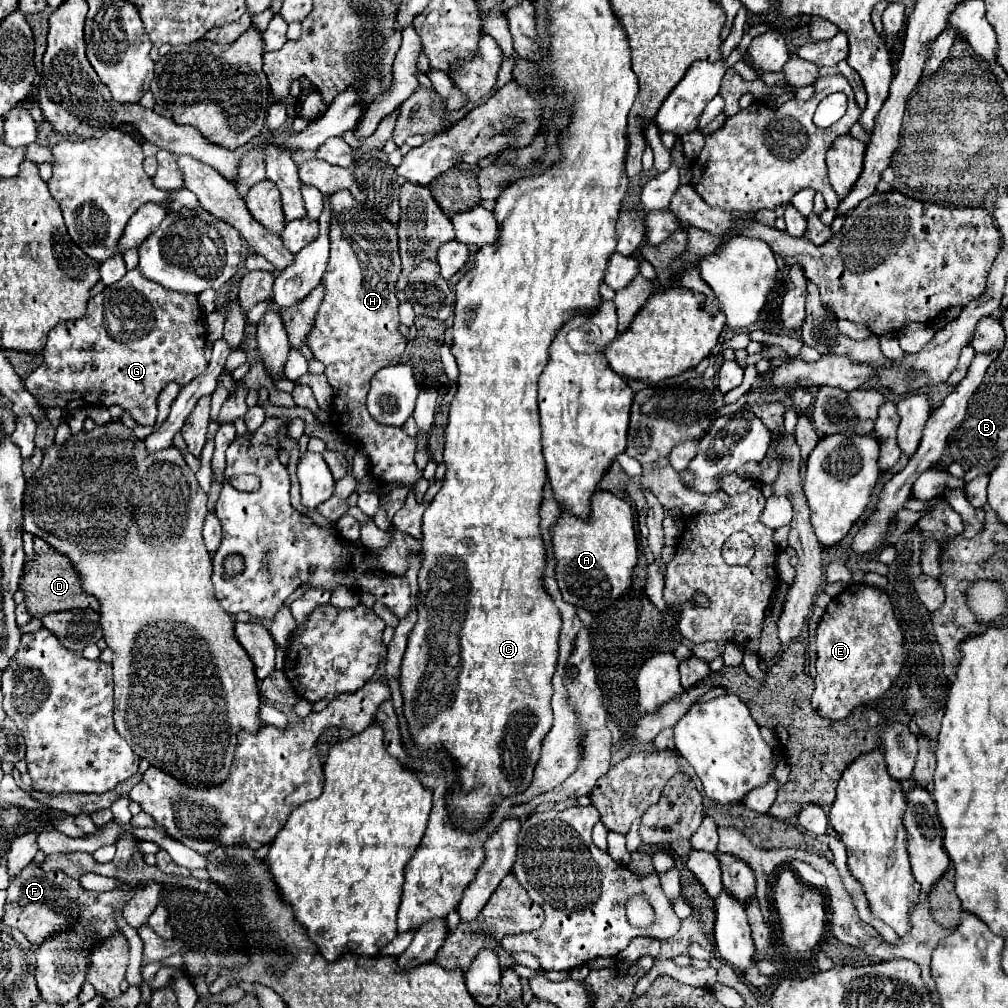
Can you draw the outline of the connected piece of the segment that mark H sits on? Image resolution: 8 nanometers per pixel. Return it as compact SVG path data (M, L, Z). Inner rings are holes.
M338 191L330 199L330 261L322 281L324 301L308 337L308 345L314 357L324 363L324 375L334 391L330 423L366 451L370 477L378 483L414 489L420 479L414 463L416 439L408 437L400 427L380 425L366 409L370 379L382 367L400 363L406 347L406 339L398 331L396 281L402 273L402 263L396 227L386 217L368 211L348 191Z

